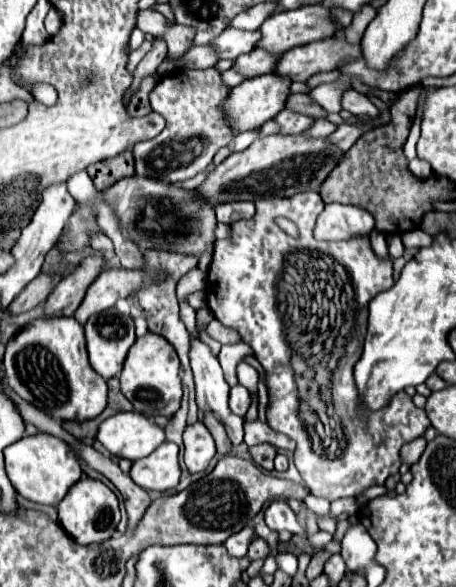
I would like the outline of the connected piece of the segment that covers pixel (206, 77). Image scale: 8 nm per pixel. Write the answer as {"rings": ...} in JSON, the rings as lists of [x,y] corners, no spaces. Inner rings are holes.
{"rings":[[[216,69],[190,71],[188,75],[168,75],[168,79],[160,79],[150,93],[150,103],[152,109],[166,119],[166,127],[154,139],[134,145],[136,175],[176,183],[204,171],[212,163],[216,151],[232,143],[232,139],[228,139],[228,123],[224,123],[220,115],[220,99],[224,99],[228,91],[230,87],[222,83]]]}

